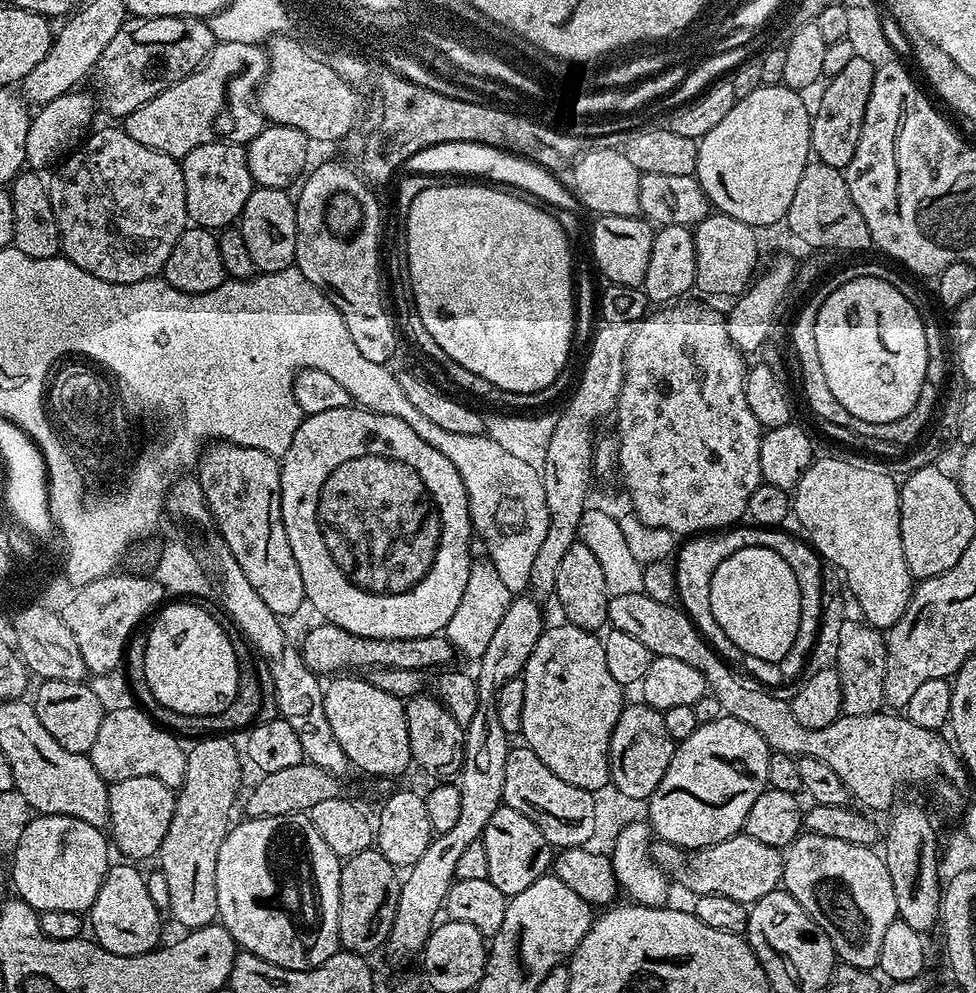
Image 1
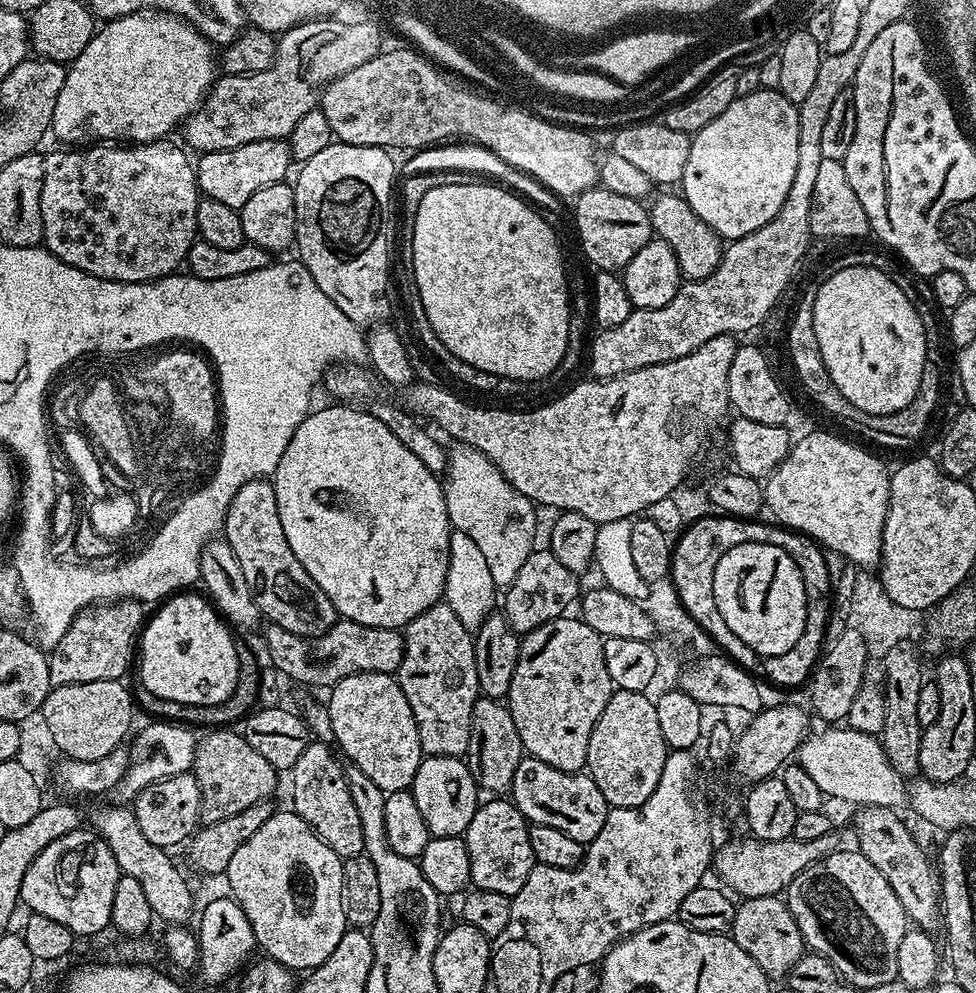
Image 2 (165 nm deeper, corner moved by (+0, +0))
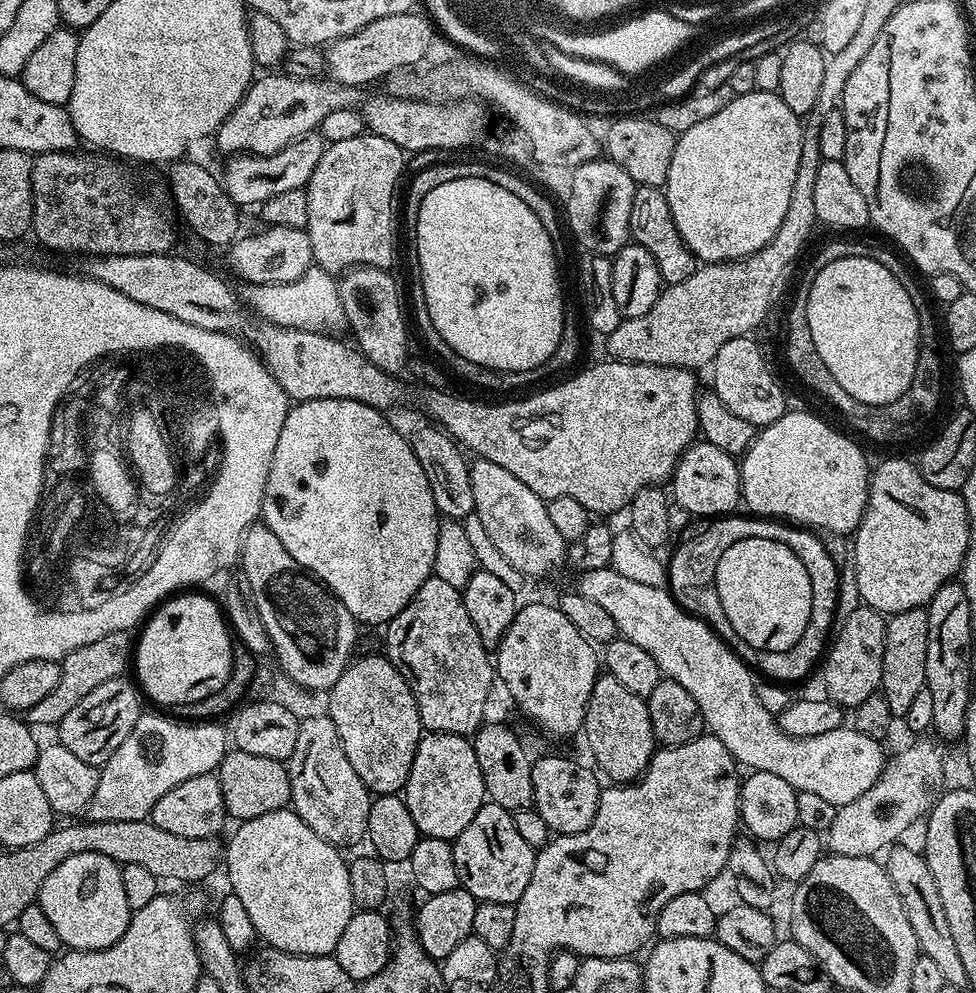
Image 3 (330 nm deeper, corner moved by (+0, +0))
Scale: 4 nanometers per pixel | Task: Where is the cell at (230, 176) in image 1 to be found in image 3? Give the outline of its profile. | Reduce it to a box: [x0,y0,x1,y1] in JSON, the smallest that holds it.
[222,134,326,206]

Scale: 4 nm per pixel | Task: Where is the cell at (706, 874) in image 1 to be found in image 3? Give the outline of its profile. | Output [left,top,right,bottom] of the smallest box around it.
[826,738,944,857]

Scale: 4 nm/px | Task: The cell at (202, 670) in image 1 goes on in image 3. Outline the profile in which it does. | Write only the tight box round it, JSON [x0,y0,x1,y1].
[134,595,233,704]

